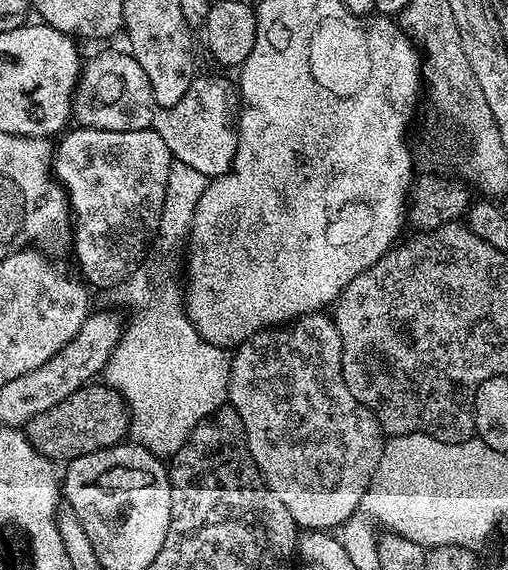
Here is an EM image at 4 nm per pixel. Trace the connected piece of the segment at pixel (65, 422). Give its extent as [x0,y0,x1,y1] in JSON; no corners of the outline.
[24,384,129,464]

